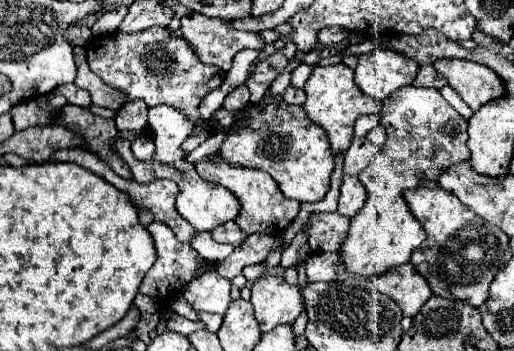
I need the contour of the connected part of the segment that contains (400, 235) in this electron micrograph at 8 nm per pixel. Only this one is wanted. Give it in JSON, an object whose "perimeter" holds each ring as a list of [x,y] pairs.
{"perimeter":[[[403,86],[383,100],[381,124],[387,130],[387,142],[375,160],[359,174],[367,188],[365,206],[351,218],[349,234],[337,250],[343,268],[353,276],[377,276],[393,266],[409,262],[413,250],[425,234],[417,218],[409,212],[401,192],[415,188],[421,178],[437,180],[441,170],[469,160],[467,122],[435,88]]]}

